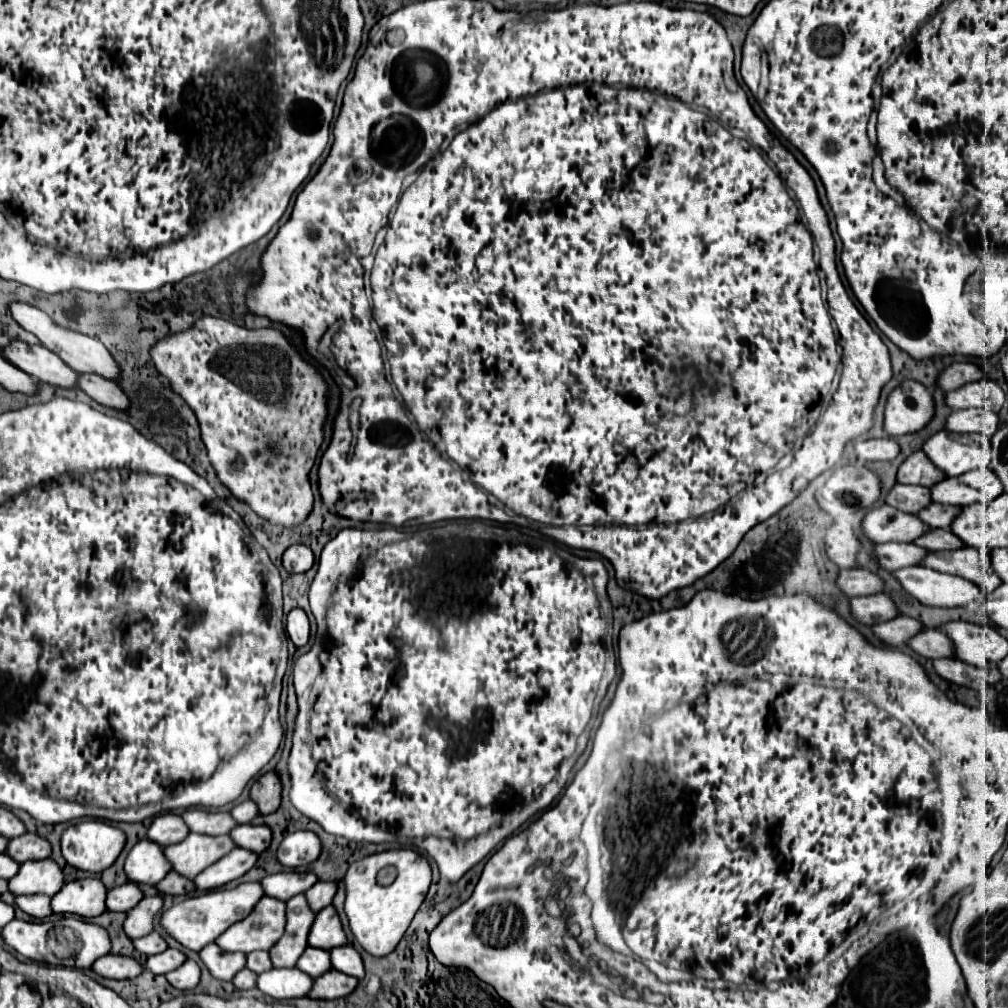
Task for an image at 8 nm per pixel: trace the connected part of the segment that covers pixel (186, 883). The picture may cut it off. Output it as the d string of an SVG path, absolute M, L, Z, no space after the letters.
M169 872L159 884L157 884L157 890L161 894L171 894L171 896L179 896L179 894L191 894L195 890L195 884L189 880L189 878L183 878L181 874L177 872Z

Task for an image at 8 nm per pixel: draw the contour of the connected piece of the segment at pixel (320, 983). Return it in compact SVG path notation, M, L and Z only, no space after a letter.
M327 970L325 974L321 974L319 978L315 978L311 992L307 994L309 998L321 998L321 1000L333 1000L333 998L341 998L347 996L355 990L357 986L357 978L351 978L343 972L337 970Z

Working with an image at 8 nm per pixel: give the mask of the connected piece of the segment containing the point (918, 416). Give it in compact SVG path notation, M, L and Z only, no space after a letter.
M919 382L895 388L885 404L883 430L889 436L903 436L921 430L933 416L933 398Z

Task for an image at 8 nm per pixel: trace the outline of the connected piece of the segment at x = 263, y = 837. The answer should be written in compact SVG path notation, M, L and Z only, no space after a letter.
M243 824L235 826L229 836L239 848L251 850L255 854L261 854L267 848L267 842L271 842L271 830L267 826L253 826L253 824Z

